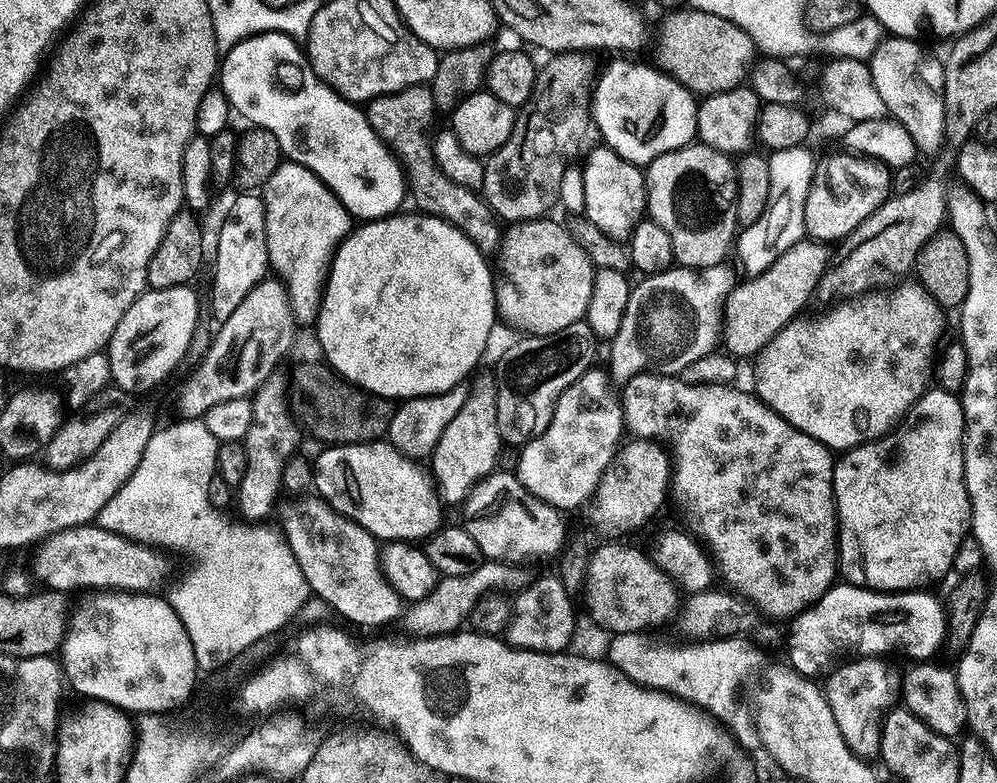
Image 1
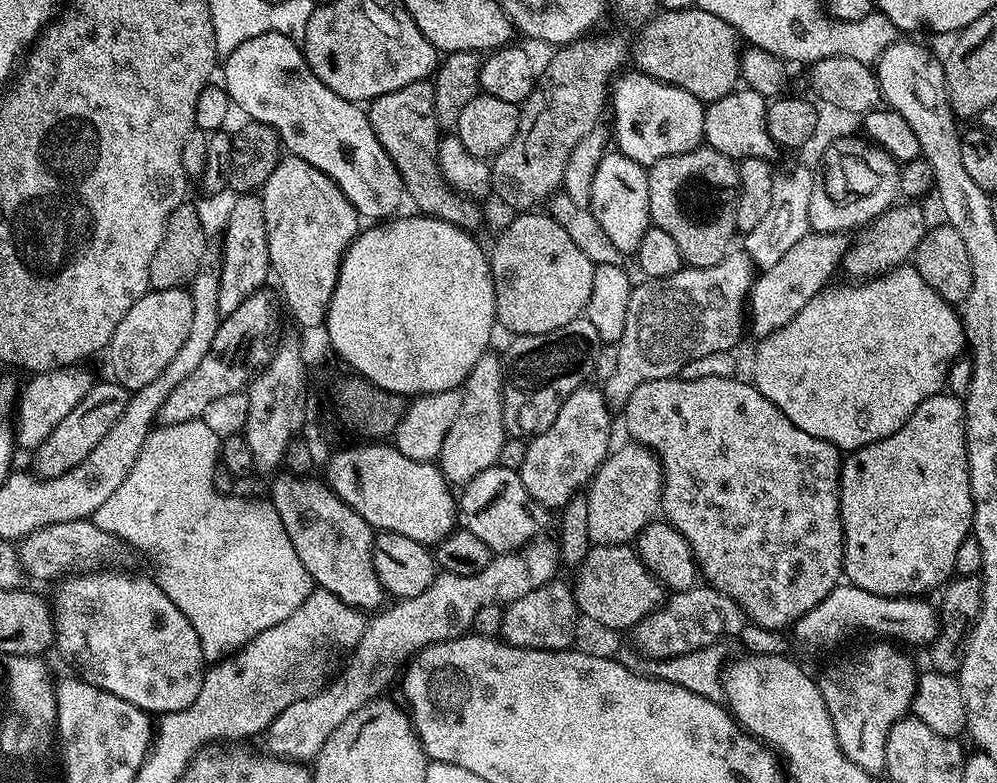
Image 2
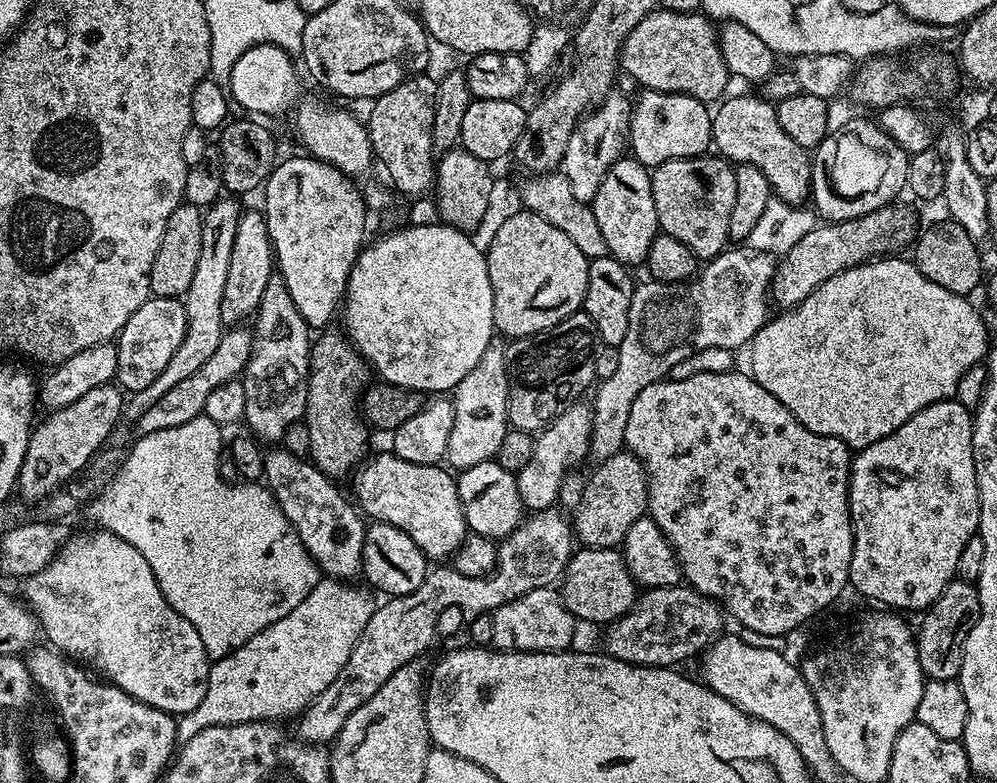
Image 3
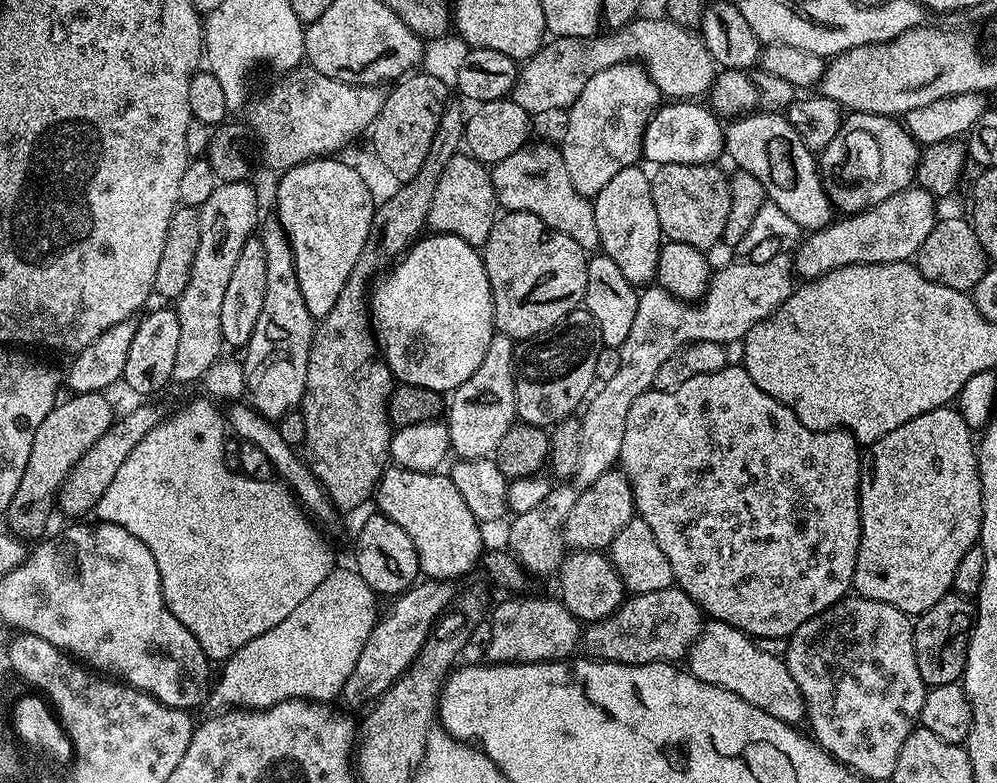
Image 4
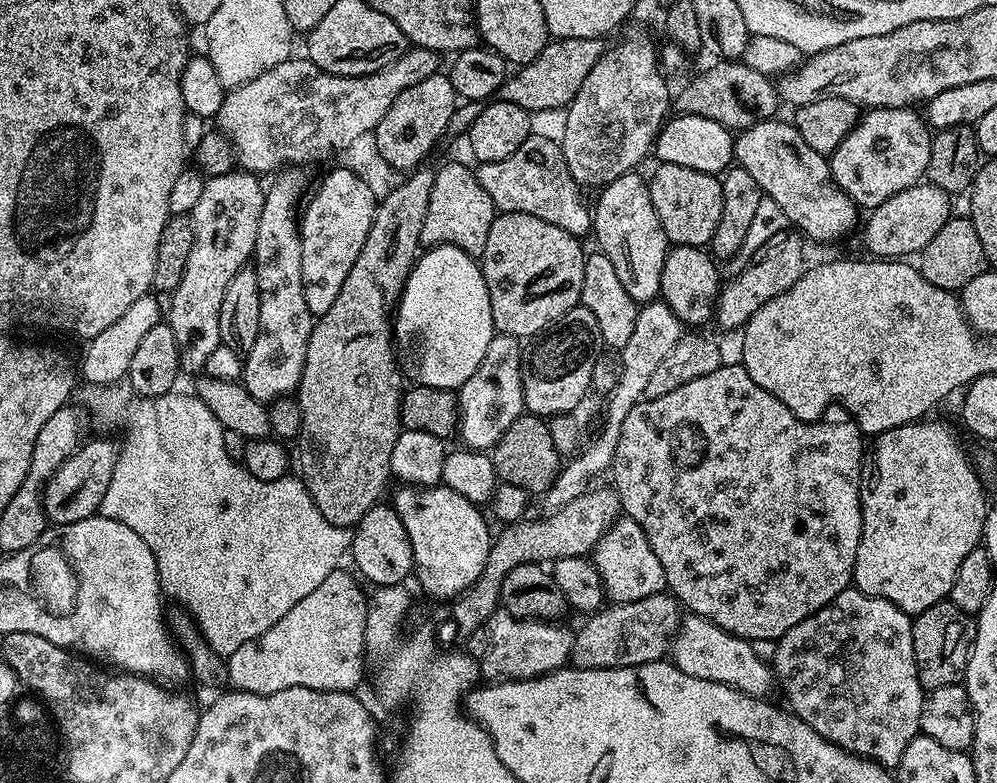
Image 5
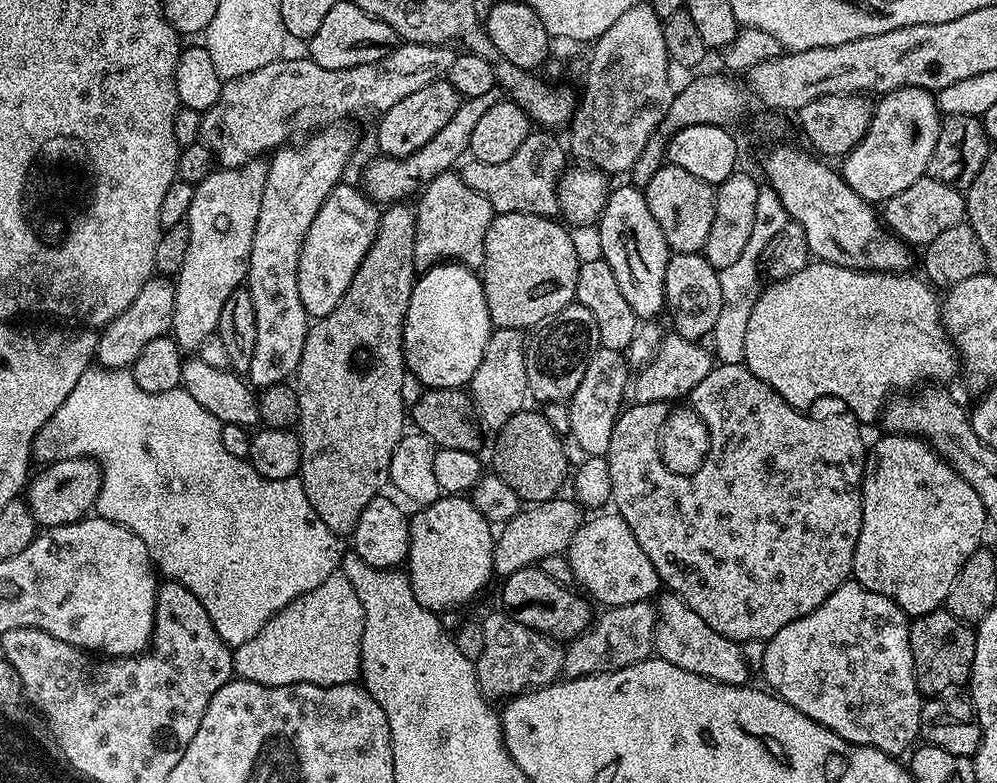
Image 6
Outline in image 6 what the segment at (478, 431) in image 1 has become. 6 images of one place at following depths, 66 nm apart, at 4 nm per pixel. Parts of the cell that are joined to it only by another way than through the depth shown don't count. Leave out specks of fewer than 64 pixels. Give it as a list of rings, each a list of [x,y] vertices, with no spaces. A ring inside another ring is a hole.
[[[493,327],[492,336],[486,342],[482,362],[474,370],[470,381],[470,395],[476,403],[476,415],[485,429],[499,430],[514,414],[526,408],[529,399],[526,382],[526,336],[519,328]]]

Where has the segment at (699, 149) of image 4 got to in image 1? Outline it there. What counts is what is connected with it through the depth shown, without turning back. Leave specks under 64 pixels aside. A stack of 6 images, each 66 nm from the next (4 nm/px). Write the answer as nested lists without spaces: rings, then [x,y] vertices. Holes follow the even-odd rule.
[[[616,58],[612,65],[605,70],[604,73],[597,75],[594,80],[594,87],[592,89],[592,103],[590,105],[592,109],[592,123],[595,131],[600,131],[600,136],[607,147],[613,148],[619,156],[621,156],[626,162],[631,164],[638,164],[641,166],[647,166],[651,160],[658,158],[662,154],[666,154],[670,150],[678,150],[682,146],[693,143],[697,139],[696,135],[696,105],[698,103],[697,97],[691,90],[685,85],[678,83],[673,76],[668,75],[667,72],[661,70],[659,67],[653,66],[651,68],[648,64],[631,64],[631,59],[628,58]]]

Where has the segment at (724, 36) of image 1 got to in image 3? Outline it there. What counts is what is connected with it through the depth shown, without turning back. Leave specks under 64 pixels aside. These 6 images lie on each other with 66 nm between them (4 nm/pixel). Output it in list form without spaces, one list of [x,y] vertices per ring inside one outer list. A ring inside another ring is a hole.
[[[657,10],[646,14],[646,18],[630,30],[620,51],[619,67],[623,75],[625,72],[633,76],[641,84],[641,89],[650,92],[669,92],[695,100],[716,102],[729,91],[730,77],[722,58],[717,25],[699,11]]]

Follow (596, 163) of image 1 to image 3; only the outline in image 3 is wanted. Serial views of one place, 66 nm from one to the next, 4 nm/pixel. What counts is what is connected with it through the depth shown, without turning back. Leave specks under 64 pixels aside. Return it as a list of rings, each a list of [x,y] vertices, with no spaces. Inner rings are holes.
[[[634,158],[616,160],[606,178],[602,178],[602,186],[598,186],[591,206],[602,229],[602,238],[606,238],[608,255],[625,266],[643,265],[650,254],[652,239],[660,232],[658,210],[654,210],[651,171]]]

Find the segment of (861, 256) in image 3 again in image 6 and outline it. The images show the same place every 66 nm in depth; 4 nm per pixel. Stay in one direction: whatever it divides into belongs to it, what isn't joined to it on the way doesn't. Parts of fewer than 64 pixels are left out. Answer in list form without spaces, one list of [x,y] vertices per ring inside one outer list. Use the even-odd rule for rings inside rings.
[[[927,174],[914,182],[914,186],[902,190],[902,194],[894,194],[894,198],[885,200],[882,205],[882,220],[888,231],[909,246],[930,243],[942,234],[942,230],[950,230],[950,226],[961,223],[965,216],[966,200],[961,189],[951,188],[946,182]]]

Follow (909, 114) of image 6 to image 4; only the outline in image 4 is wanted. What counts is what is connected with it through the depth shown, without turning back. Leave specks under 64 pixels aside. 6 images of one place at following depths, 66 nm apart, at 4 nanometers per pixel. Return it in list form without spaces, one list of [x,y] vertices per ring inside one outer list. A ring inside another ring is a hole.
[[[848,112],[843,117],[840,132],[834,134],[830,146],[826,146],[818,154],[820,177],[833,209],[840,214],[865,212],[878,202],[890,198],[890,194],[898,194],[909,187],[916,179],[916,167],[920,161],[921,145],[909,134],[899,119],[882,114],[866,114],[865,112]]]

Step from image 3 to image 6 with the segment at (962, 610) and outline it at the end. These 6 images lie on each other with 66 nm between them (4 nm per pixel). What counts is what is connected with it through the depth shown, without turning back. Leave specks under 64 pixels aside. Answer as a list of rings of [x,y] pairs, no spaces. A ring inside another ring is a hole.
[[[947,607],[915,617],[908,625],[910,650],[914,658],[914,674],[918,690],[928,698],[951,693],[959,684],[967,685],[972,675],[976,634],[971,623],[954,618]]]

